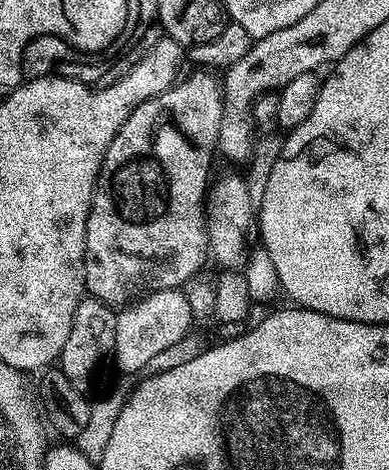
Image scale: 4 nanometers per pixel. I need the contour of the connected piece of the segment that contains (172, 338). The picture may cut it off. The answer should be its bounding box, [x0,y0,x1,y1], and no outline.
[113,288,194,374]

